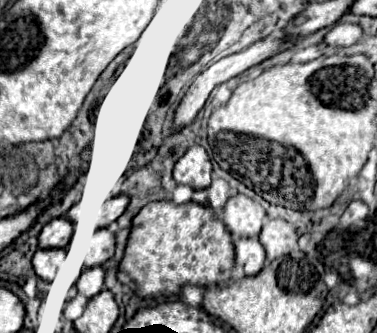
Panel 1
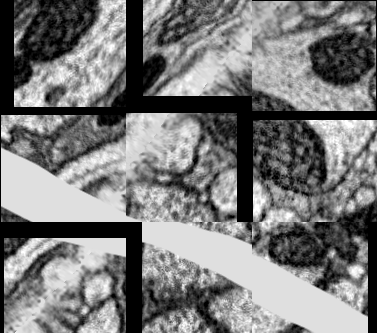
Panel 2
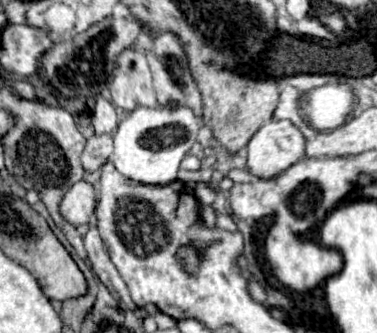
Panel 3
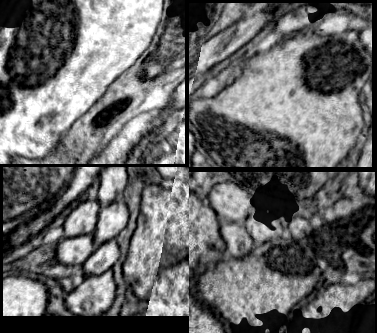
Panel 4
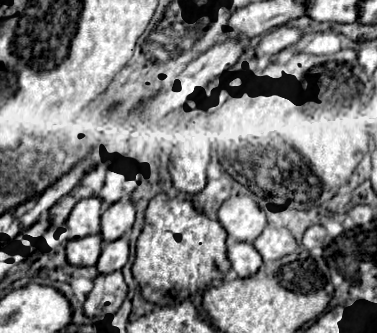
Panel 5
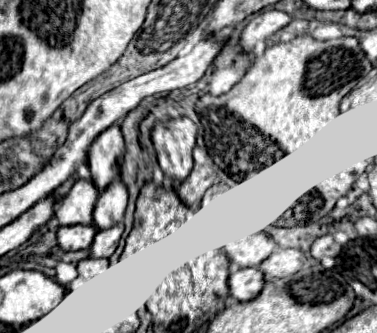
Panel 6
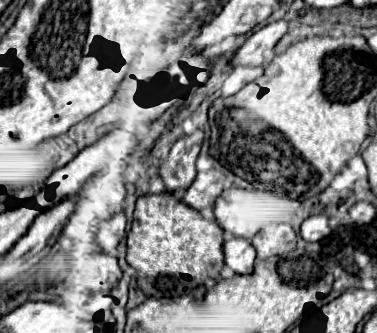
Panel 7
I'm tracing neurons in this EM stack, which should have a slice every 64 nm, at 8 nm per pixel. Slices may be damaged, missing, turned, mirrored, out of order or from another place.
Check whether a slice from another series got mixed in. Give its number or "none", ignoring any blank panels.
3

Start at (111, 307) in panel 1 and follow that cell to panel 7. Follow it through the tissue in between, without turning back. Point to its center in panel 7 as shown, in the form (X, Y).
(103, 270)

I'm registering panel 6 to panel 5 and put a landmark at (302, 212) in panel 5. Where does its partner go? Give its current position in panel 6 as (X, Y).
(306, 228)

